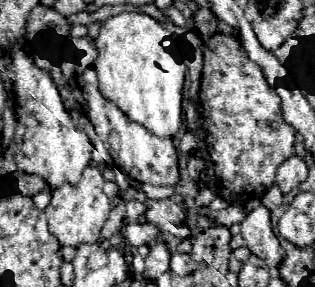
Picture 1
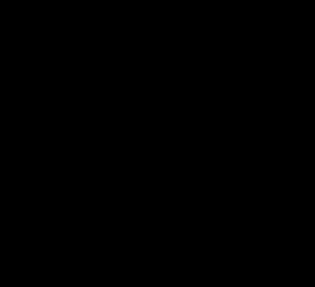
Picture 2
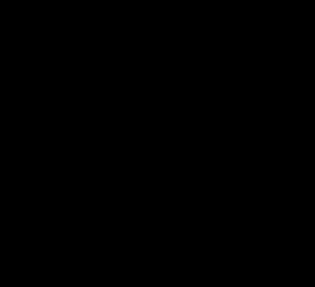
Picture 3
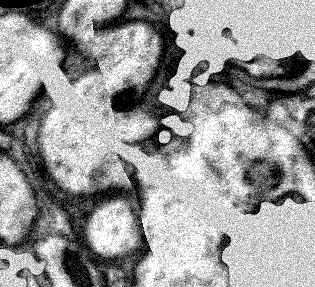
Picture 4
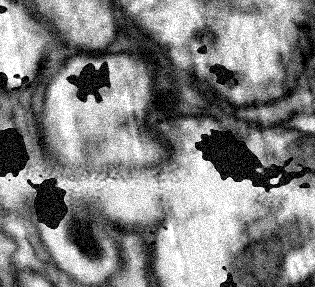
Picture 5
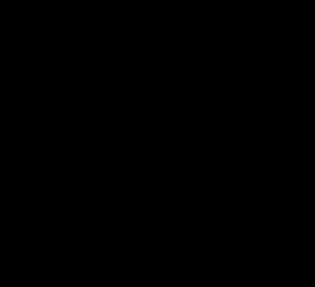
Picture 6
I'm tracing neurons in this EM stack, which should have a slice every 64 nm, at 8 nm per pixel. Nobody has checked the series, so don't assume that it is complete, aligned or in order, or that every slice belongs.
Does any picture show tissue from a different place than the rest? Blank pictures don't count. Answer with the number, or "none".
1

